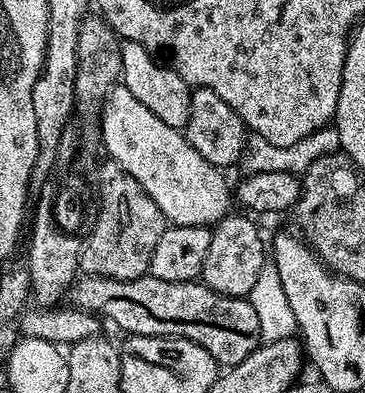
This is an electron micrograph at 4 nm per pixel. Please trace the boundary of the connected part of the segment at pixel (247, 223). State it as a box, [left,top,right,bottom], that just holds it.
[201,212,269,298]

